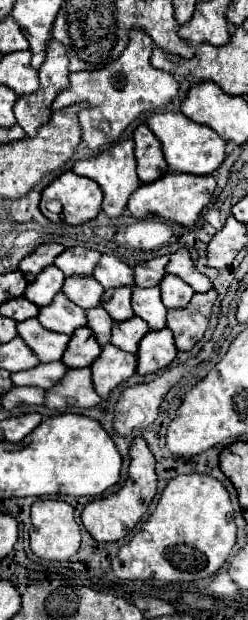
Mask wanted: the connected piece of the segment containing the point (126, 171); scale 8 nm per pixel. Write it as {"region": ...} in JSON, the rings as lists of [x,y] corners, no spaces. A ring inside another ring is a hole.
{"region":[[[131,140],[115,144],[113,148],[109,148],[107,152],[103,152],[97,158],[75,162],[73,172],[79,174],[79,176],[85,176],[85,178],[91,178],[101,186],[101,190],[103,190],[103,212],[109,218],[121,216],[123,210],[127,208],[129,196],[139,188],[139,178],[137,178],[137,172],[135,172],[135,156],[133,156],[133,142]]]}

